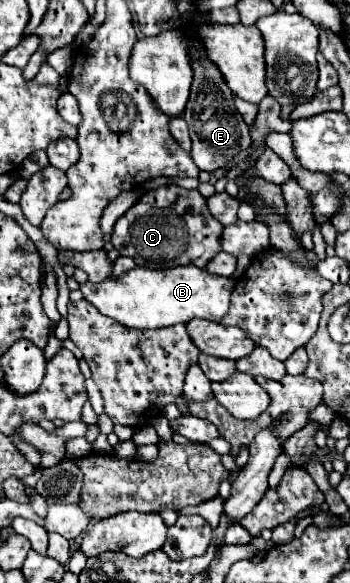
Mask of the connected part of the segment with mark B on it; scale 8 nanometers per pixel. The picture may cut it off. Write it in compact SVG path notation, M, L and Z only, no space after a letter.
M187 265L171 269L133 267L119 279L107 277L101 283L87 281L79 289L89 303L93 303L103 315L115 319L121 325L135 329L161 329L177 323L189 323L195 317L219 321L229 309L229 295L233 285L233 279L215 277L205 269Z

